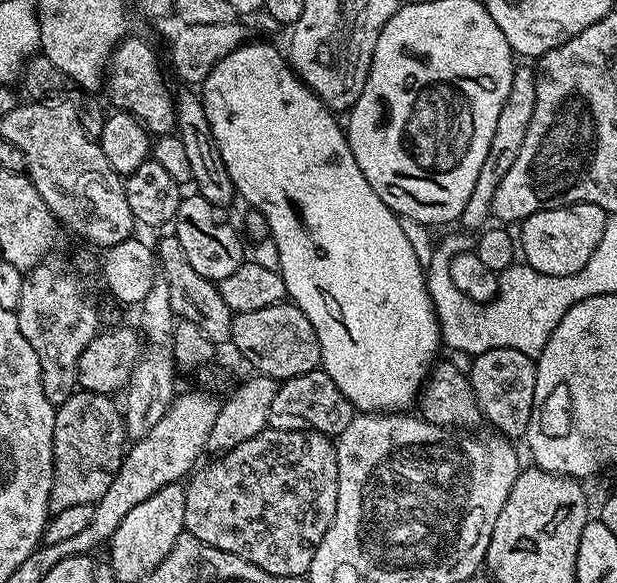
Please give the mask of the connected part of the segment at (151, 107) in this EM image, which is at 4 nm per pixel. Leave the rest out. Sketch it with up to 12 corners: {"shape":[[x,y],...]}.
{"shape":[[147,40],[110,60],[112,106],[150,136],[177,131],[173,95]]}

